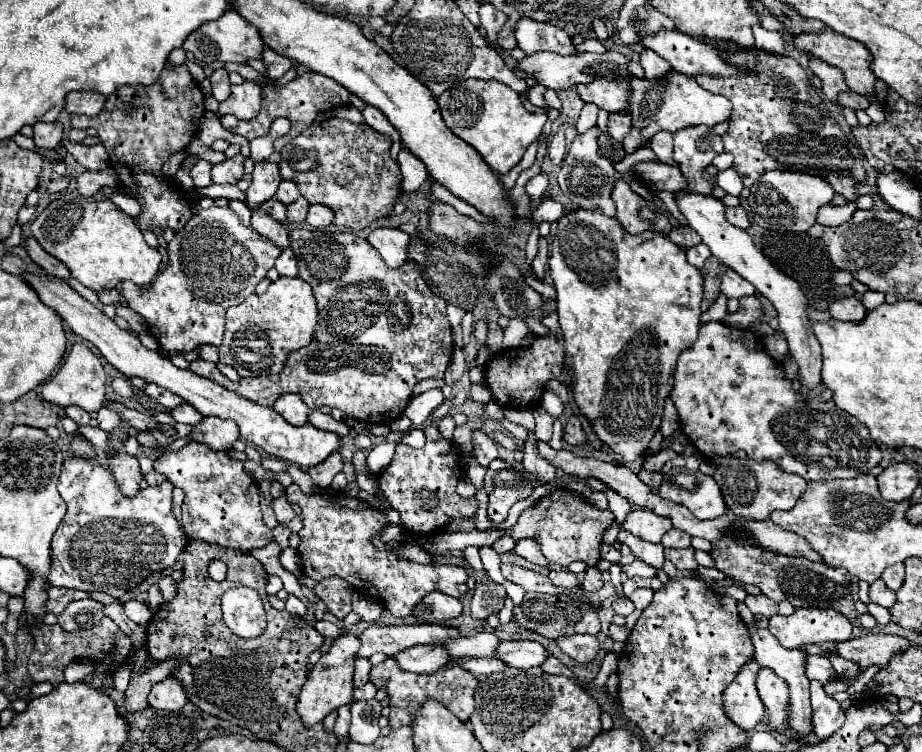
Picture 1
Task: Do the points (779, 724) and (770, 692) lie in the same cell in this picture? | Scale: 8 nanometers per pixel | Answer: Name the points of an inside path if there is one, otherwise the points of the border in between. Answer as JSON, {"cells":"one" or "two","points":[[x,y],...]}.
{"cells":"one","points":[[776,708]]}

